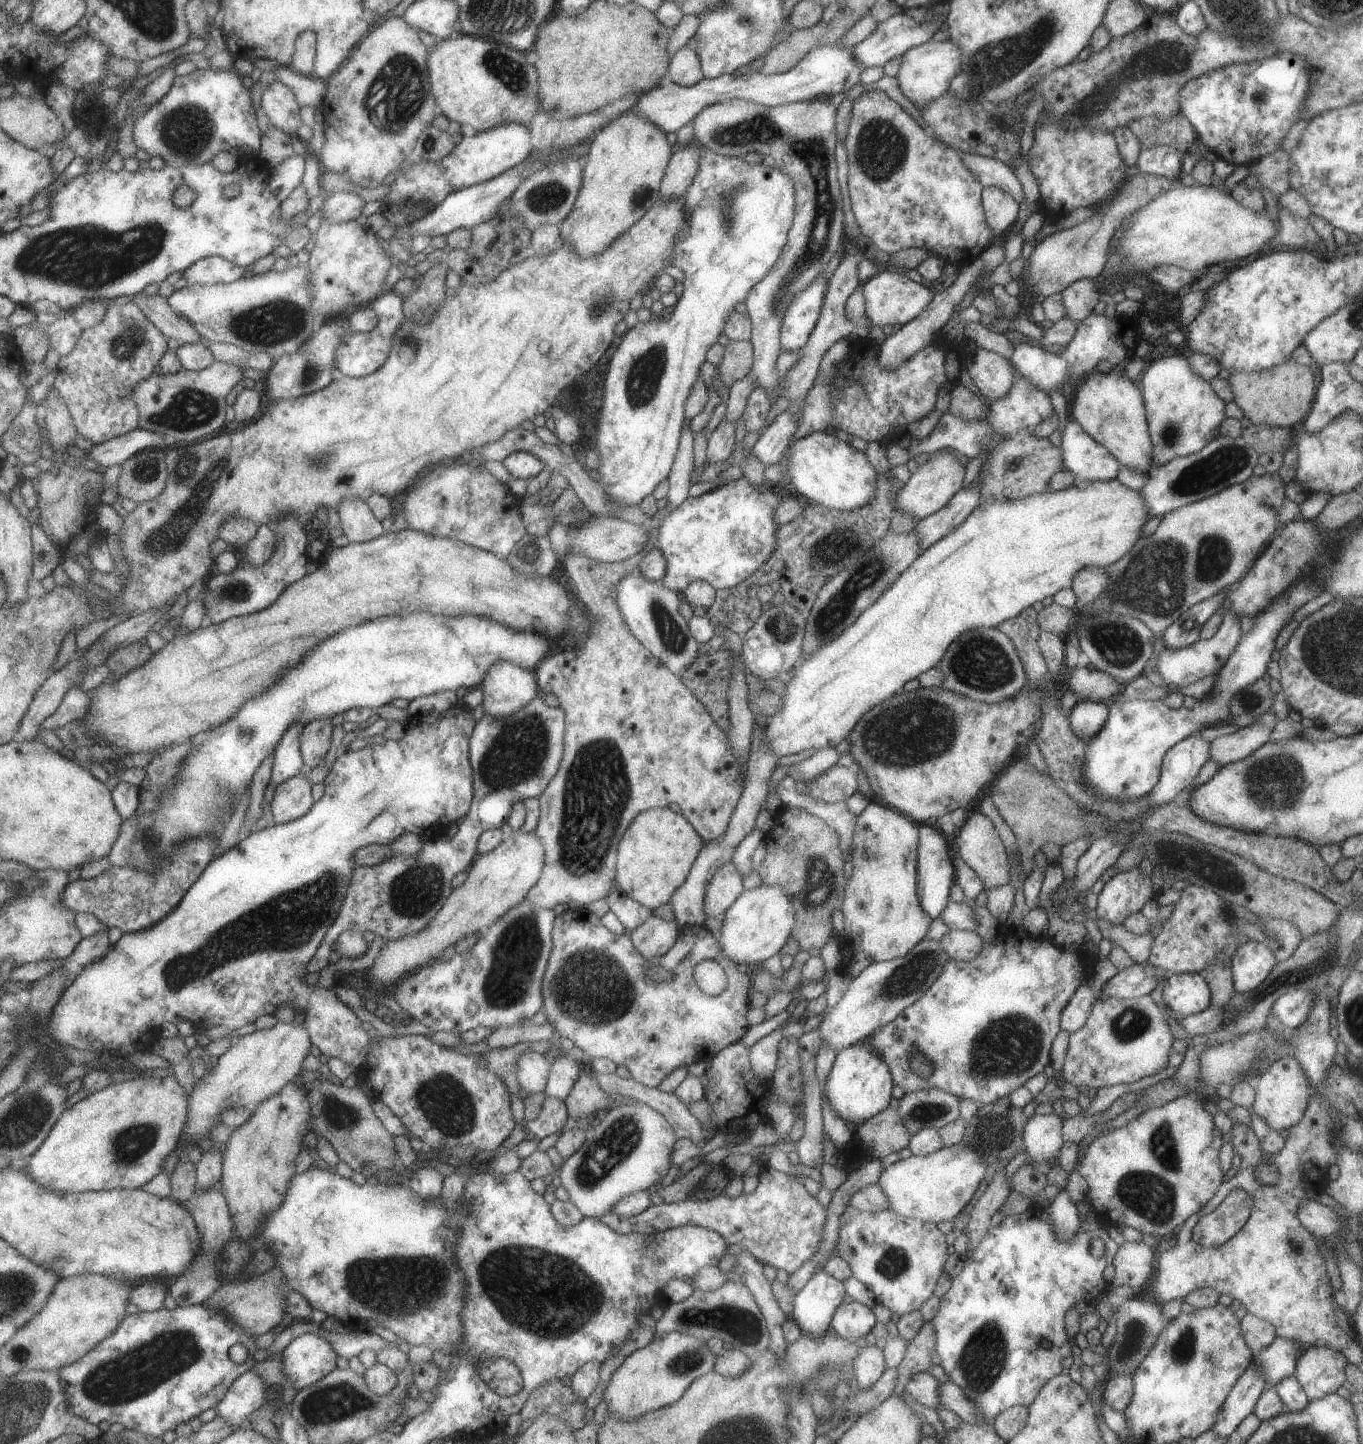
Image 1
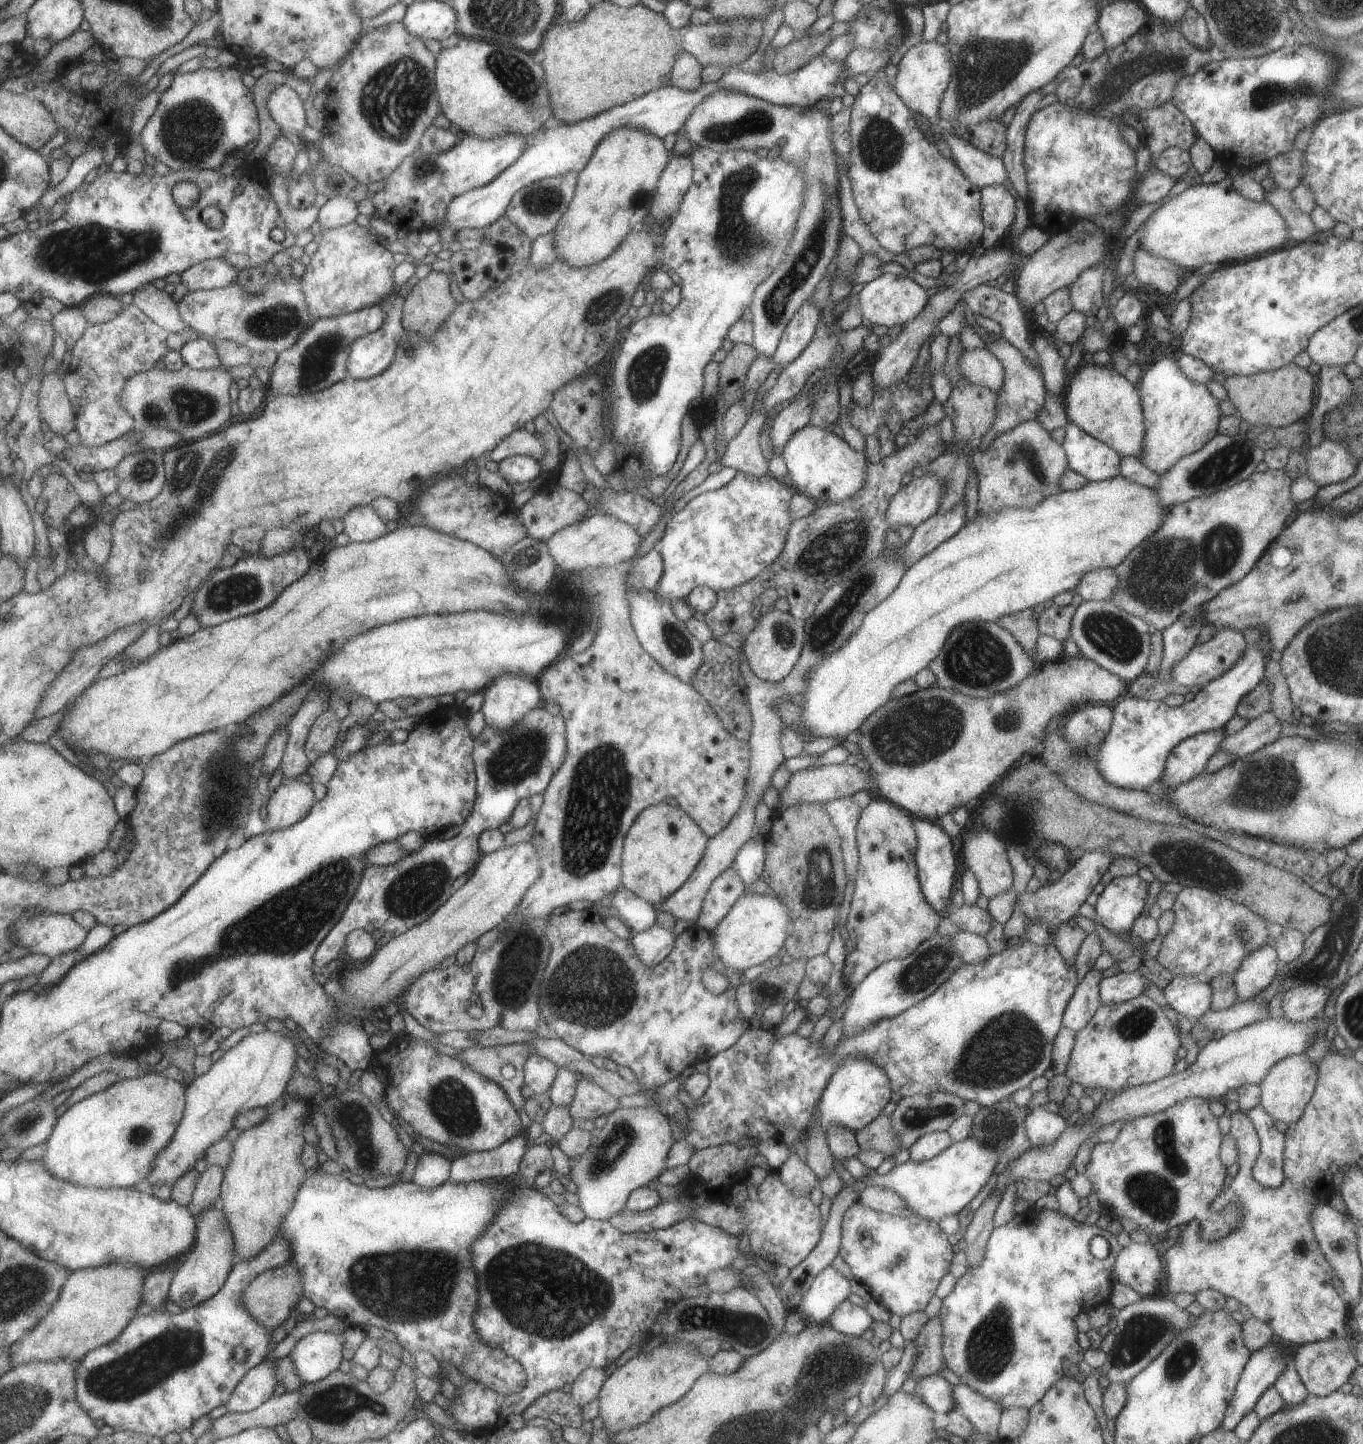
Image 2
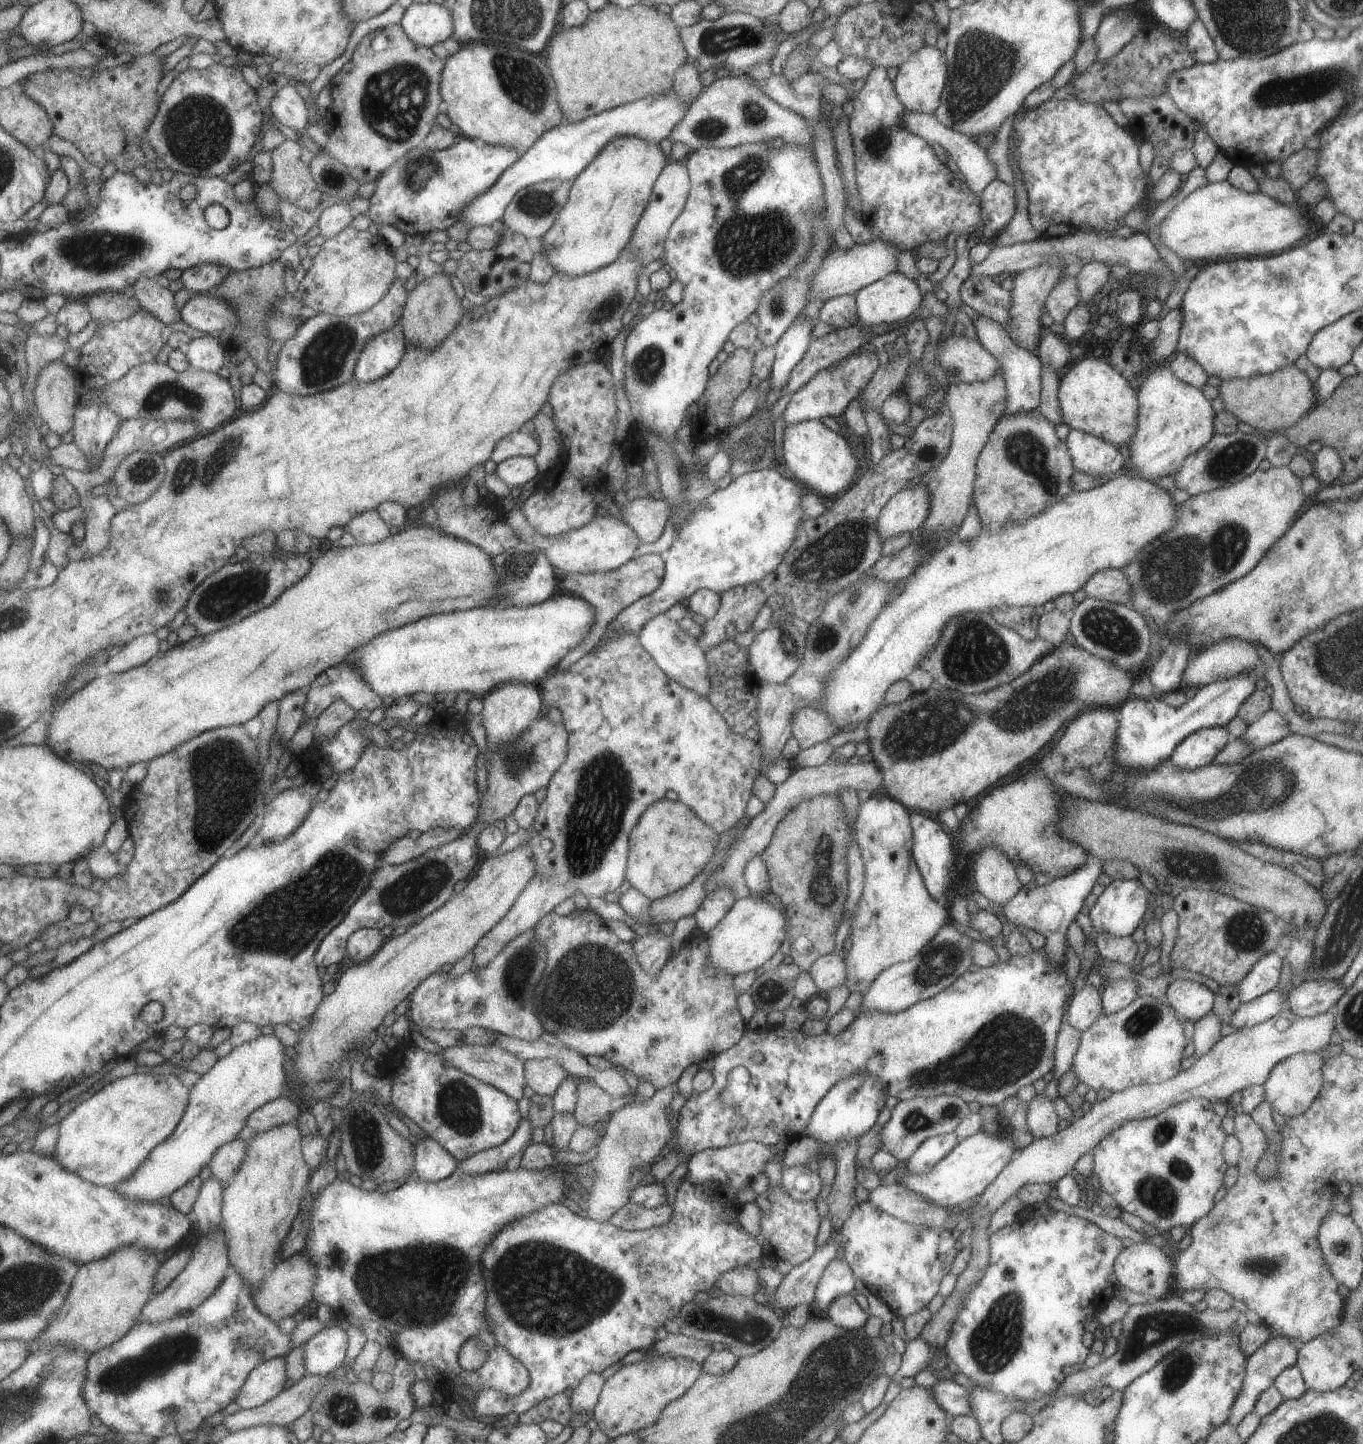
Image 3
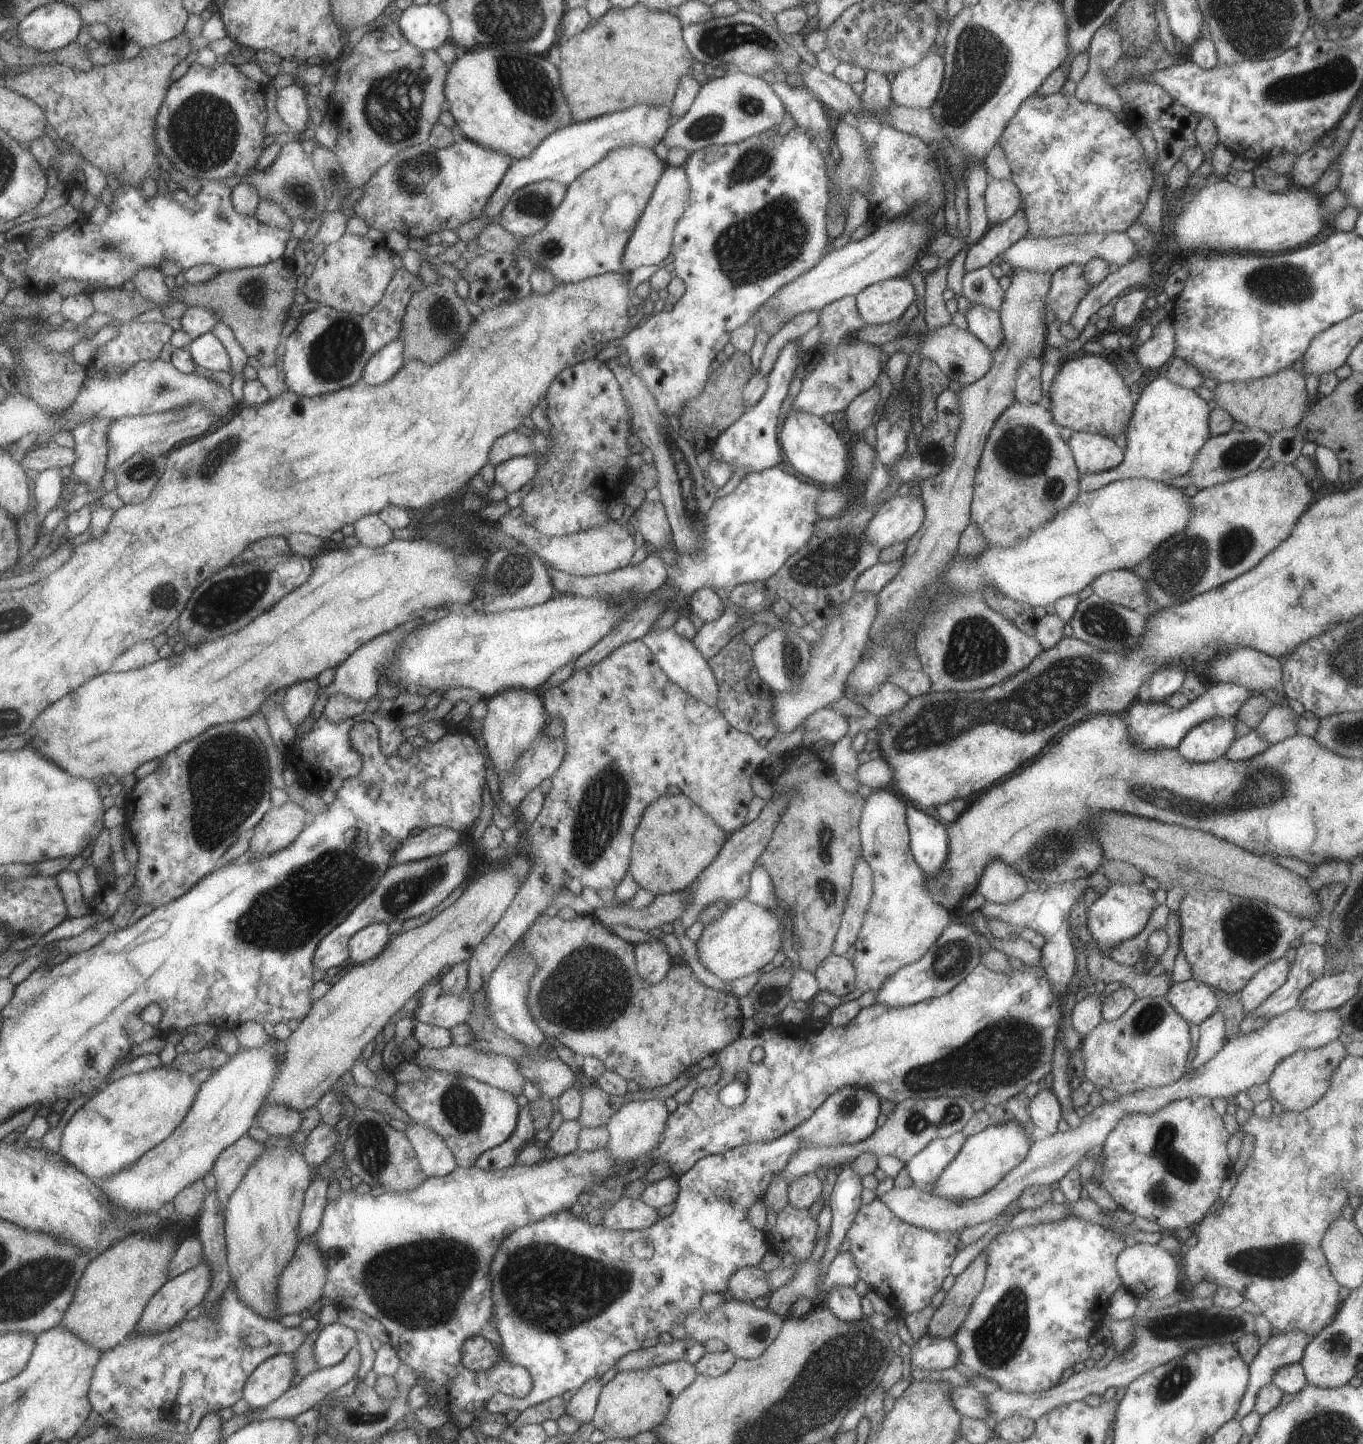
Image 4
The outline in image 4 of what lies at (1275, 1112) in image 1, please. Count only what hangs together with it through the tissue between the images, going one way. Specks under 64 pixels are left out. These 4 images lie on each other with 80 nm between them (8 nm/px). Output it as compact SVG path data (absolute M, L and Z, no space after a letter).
M1338 1039L1316 1049L1296 1050L1277 1063L1268 1078L1271 1100L1278 1102L1284 1110L1299 1112L1313 1106L1329 1088L1331 1075L1339 1062L1347 1055Z

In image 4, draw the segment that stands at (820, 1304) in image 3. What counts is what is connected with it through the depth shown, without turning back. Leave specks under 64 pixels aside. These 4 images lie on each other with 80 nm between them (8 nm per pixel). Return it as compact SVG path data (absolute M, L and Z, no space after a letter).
M841 1251L835 1255L835 1258L829 1263L828 1271L826 1272L824 1283L822 1286L821 1298L818 1302L824 1302L826 1294L831 1287L837 1285L845 1285L853 1287L858 1280L858 1270L855 1266L849 1251Z

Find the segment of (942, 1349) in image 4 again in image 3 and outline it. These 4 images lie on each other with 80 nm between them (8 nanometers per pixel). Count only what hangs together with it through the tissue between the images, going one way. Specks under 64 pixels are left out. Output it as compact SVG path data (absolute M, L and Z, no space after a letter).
M917 1336L905 1344L901 1366L891 1380L900 1382L907 1376L913 1377L916 1372L927 1369L936 1358L938 1350L932 1347L923 1337Z

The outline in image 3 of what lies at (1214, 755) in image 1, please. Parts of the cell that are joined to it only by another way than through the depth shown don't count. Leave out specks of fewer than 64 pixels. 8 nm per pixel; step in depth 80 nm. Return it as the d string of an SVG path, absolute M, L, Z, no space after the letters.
M1273 709L1266 710L1255 722L1247 724L1246 727L1240 739L1254 749L1268 747L1291 734L1283 716Z

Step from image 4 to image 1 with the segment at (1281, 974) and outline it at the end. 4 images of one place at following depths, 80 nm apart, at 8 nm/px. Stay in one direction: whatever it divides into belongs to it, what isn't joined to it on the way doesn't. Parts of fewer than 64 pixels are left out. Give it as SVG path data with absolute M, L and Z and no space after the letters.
M1241 942L1230 961L1232 984L1237 993L1254 990L1273 969L1276 960L1263 943Z

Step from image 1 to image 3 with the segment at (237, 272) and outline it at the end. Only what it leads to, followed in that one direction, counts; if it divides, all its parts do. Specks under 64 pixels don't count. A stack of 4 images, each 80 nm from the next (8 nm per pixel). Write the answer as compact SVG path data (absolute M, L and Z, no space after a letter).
M203 263L184 270L181 278L191 295L209 293L218 287L232 270L228 266L215 263Z

